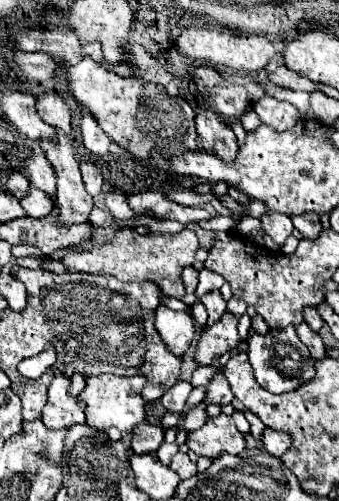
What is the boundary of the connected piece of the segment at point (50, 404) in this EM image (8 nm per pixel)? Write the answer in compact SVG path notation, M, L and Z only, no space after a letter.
M55 373L53 383L49 385L49 401L43 407L41 421L49 429L61 429L75 423L85 423L85 401L69 395L71 379L65 373Z

